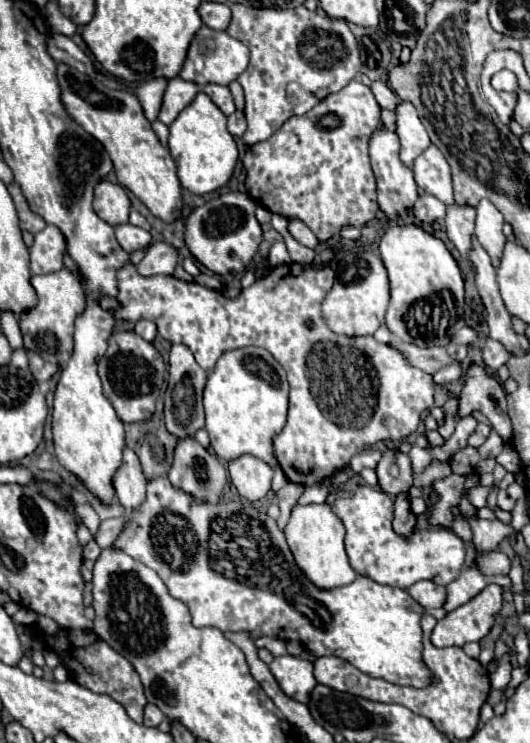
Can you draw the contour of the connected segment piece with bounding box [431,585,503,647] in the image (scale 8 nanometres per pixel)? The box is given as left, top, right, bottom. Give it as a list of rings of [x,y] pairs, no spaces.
[[[487,585],[471,601],[447,613],[437,621],[431,643],[435,647],[463,647],[469,641],[483,639],[493,627],[493,617],[501,609],[501,593],[503,589],[499,585]]]

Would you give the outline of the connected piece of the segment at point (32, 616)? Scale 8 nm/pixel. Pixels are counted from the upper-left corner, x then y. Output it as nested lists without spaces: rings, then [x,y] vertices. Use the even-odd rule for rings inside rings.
[[[21,607],[21,609],[13,615],[13,621],[15,621],[15,623],[21,623],[21,625],[25,625],[25,627],[31,627],[31,625],[37,623],[37,613],[31,611],[31,609]]]

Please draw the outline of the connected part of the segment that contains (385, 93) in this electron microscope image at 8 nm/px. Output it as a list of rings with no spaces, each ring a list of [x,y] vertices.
[[[373,81],[373,83],[371,83],[371,91],[373,91],[377,103],[381,105],[381,109],[389,109],[389,111],[395,109],[395,105],[397,105],[397,95],[395,95],[383,81]]]

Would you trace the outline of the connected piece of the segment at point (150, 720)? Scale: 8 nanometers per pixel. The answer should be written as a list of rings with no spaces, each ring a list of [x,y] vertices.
[[[147,705],[145,707],[145,727],[159,727],[159,723],[163,721],[163,713],[155,707],[155,705]]]

